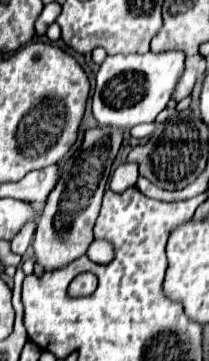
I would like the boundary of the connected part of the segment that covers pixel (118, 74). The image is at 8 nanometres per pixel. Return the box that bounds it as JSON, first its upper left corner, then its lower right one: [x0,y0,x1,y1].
[92,51,184,131]

